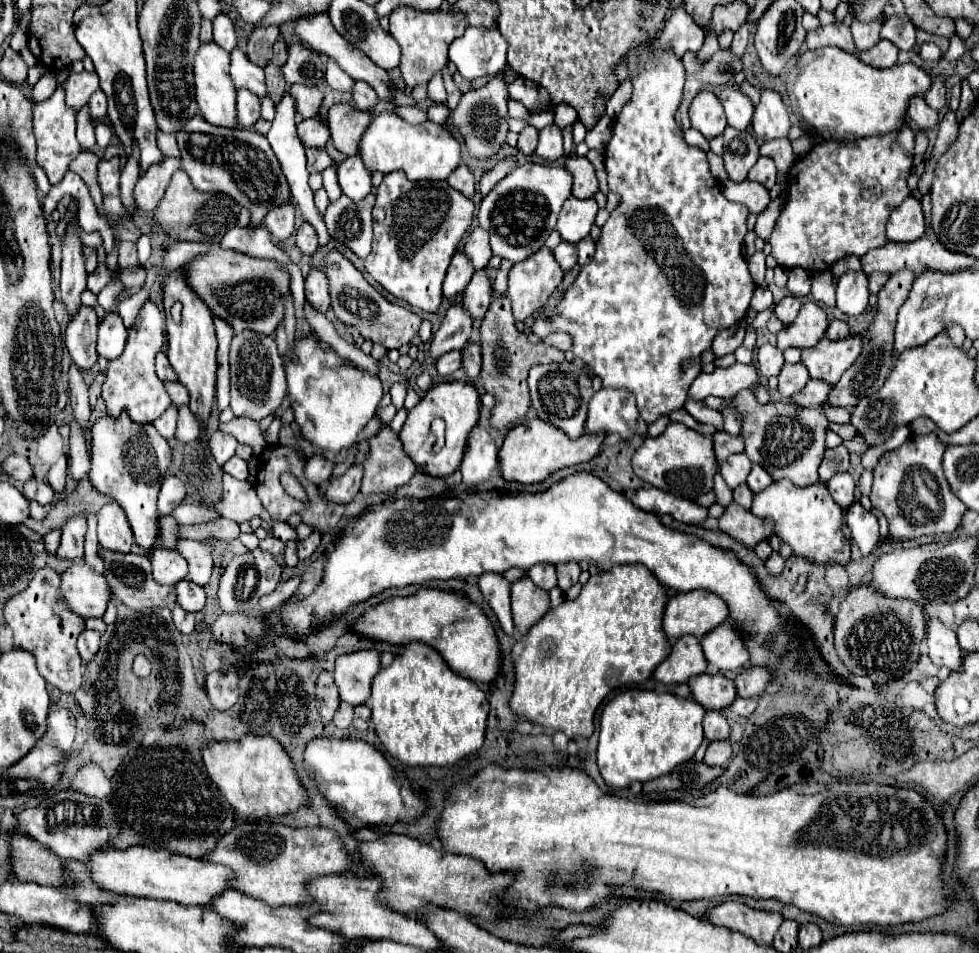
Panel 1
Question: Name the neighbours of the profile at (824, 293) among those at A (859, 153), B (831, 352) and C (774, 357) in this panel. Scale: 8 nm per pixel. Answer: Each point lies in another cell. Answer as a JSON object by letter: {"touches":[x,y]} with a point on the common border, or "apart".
{"A":{"touches":[821,271]},"B":"apart","C":"apart"}

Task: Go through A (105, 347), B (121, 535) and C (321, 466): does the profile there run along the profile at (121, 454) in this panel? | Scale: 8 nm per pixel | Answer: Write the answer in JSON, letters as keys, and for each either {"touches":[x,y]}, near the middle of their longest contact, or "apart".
{"A":"apart","B":{"touches":[125,517]},"C":"apart"}

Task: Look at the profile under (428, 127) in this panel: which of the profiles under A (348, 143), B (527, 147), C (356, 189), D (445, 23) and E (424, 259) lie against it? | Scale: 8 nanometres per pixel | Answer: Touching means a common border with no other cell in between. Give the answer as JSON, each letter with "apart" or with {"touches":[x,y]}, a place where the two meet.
{"A":{"touches":[362,137]},"B":"apart","C":{"touches":[363,164]},"D":"apart","E":{"touches":[414,180]}}

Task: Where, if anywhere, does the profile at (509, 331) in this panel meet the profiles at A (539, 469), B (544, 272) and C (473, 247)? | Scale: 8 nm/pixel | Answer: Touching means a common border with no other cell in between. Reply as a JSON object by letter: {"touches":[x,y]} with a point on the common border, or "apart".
{"A":{"touches":[514,425]},"B":{"touches":[511,306]},"C":"apart"}

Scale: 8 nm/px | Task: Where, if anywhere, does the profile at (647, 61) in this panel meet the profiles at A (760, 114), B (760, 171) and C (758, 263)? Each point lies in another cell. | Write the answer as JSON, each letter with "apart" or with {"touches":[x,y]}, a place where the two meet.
{"A":"apart","B":"apart","C":{"touches":[750,273]}}

